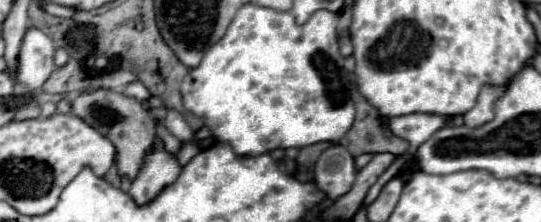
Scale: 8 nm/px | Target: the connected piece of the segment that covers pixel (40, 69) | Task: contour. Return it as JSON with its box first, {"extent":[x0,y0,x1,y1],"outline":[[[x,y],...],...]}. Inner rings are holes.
{"extent":[16,27,56,89],"outline":[[[30,27],[22,39],[22,51],[18,53],[16,81],[30,89],[40,89],[54,69],[56,65],[52,39],[40,29]]]}

